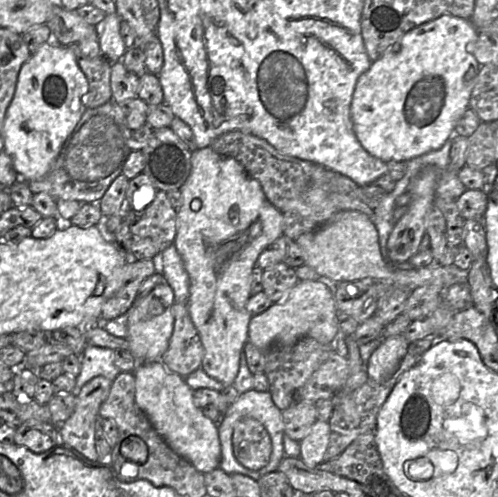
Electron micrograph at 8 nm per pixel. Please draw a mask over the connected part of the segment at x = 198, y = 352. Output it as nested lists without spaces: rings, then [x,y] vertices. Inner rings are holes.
[[[174,303],[173,314],[173,332],[161,362],[168,370],[185,378],[201,367],[204,349],[187,303]]]

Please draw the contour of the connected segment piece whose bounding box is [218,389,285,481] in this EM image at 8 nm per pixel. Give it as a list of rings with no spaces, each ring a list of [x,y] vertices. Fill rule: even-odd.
[[[251,389],[240,394],[237,400],[229,405],[227,411],[225,412],[222,423],[218,424],[219,440],[221,443],[221,461],[219,468],[229,475],[236,473],[243,474],[253,478],[256,481],[270,472],[278,471],[279,464],[285,456],[283,446],[284,423],[282,413],[283,411],[280,410],[273,402],[271,393],[269,391],[258,392],[255,389]],[[244,417],[253,418],[259,421],[265,427],[271,438],[272,453],[270,456],[270,461],[266,466],[260,468],[259,470],[250,470],[244,467],[237,461],[233,454],[232,435],[234,426],[238,420]]]

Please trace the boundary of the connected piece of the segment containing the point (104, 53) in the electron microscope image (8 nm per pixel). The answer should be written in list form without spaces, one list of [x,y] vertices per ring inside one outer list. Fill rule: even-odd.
[[[112,13],[107,14],[101,22],[95,25],[101,50],[100,56],[104,57],[111,65],[121,61],[126,51],[119,33],[121,21],[122,19],[117,13]]]

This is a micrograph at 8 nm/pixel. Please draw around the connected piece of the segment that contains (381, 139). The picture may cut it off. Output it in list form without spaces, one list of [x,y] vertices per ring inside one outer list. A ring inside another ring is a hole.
[[[441,15],[407,31],[398,44],[386,50],[358,77],[350,117],[357,139],[369,154],[384,162],[407,161],[443,146],[469,105],[480,71],[481,65],[473,54],[477,37],[478,29],[471,20]]]

